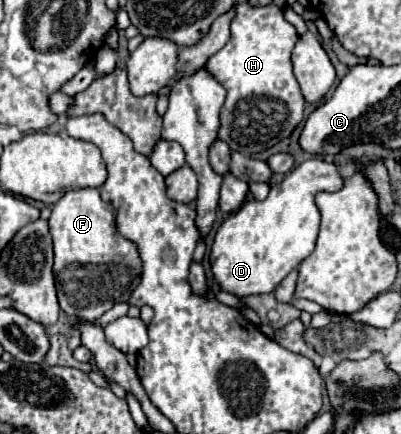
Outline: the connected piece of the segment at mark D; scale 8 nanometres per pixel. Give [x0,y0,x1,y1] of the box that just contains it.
[210,158,344,296]

